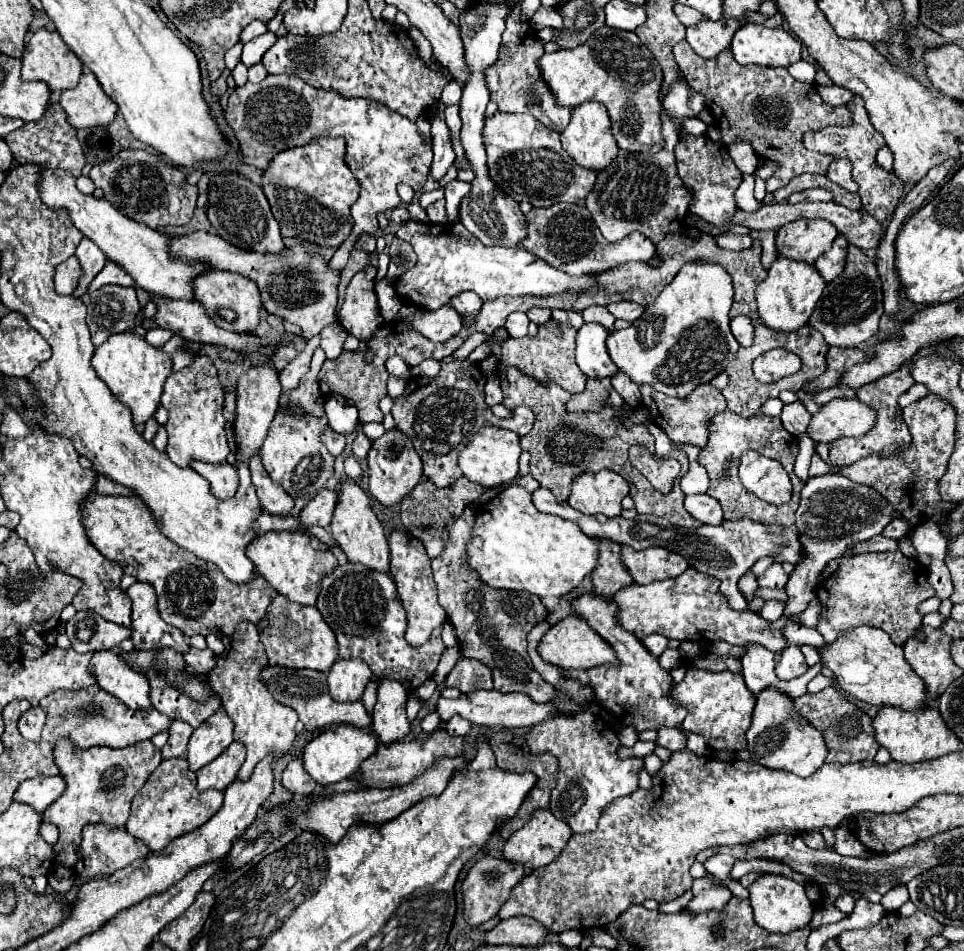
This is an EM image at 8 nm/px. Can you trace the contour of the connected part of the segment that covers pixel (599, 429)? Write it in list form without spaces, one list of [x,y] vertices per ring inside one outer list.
[[[499,340],[493,342],[491,356],[497,358],[497,372],[499,372],[501,390],[503,390],[503,406],[517,408],[517,406],[525,404],[535,412],[533,430],[521,438],[521,448],[531,454],[531,476],[539,482],[539,486],[549,488],[555,494],[557,502],[565,502],[569,498],[571,482],[579,474],[611,468],[629,482],[629,486],[631,486],[629,496],[633,498],[635,510],[639,514],[665,516],[669,522],[673,522],[675,526],[683,526],[683,528],[701,526],[701,522],[691,518],[687,514],[687,510],[683,508],[685,494],[680,488],[680,480],[689,470],[689,460],[684,452],[674,452],[674,458],[681,462],[681,472],[675,480],[673,490],[669,494],[661,494],[629,462],[629,448],[637,442],[649,442],[649,432],[643,424],[625,426],[621,422],[621,418],[623,418],[621,408],[615,408],[615,406],[605,406],[603,410],[589,412],[589,414],[569,414],[565,410],[565,404],[571,398],[571,394],[567,390],[563,390],[555,382],[537,382],[535,378],[521,374],[521,370],[517,370],[513,366],[503,366]]]

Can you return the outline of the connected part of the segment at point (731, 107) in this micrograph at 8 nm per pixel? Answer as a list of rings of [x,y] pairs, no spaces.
[[[685,40],[675,46],[675,62],[685,74],[689,88],[705,96],[705,104],[721,130],[721,140],[725,146],[743,140],[753,146],[759,158],[779,164],[775,174],[765,180],[767,192],[783,188],[789,178],[803,172],[825,174],[829,162],[835,160],[829,154],[811,152],[803,146],[801,138],[807,130],[821,130],[825,126],[851,126],[853,122],[847,106],[825,104],[817,94],[815,84],[791,78],[785,68],[741,66],[735,62],[731,50],[723,50],[717,58],[705,60],[699,58]]]

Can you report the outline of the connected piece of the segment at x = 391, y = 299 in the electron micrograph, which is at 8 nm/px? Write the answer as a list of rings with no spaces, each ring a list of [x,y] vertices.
[[[383,278],[375,284],[375,294],[377,294],[377,300],[379,300],[379,306],[381,306],[381,316],[385,320],[393,320],[395,314],[399,314],[399,308],[401,308],[401,302],[397,302],[397,294],[393,290],[393,284]]]

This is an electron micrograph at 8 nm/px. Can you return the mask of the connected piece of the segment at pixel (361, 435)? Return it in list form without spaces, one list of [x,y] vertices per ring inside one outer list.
[[[357,430],[355,440],[353,440],[353,454],[355,454],[359,460],[367,458],[367,452],[369,452],[369,448],[371,448],[371,442],[373,442],[373,440],[367,438],[363,430]]]

